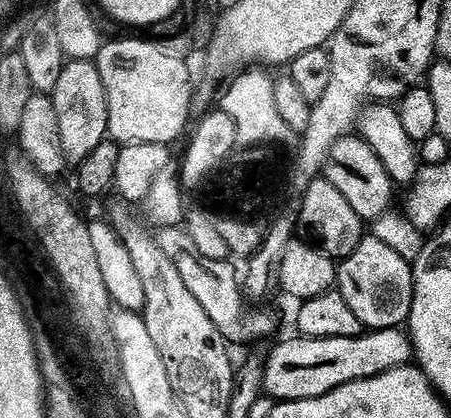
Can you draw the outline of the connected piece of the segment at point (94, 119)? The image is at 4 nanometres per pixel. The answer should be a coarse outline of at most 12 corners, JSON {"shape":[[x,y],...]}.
{"shape":[[96,61],[60,67],[51,97],[62,148],[88,159],[109,109]]}

